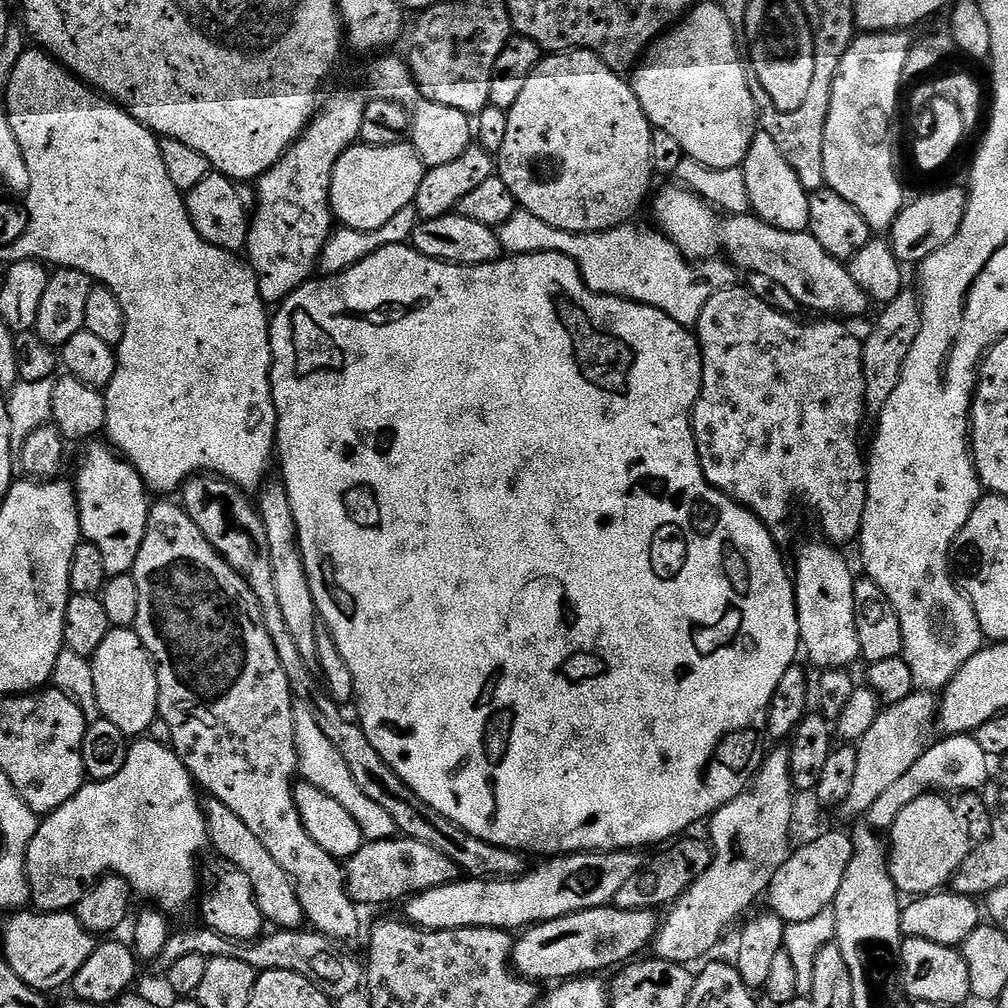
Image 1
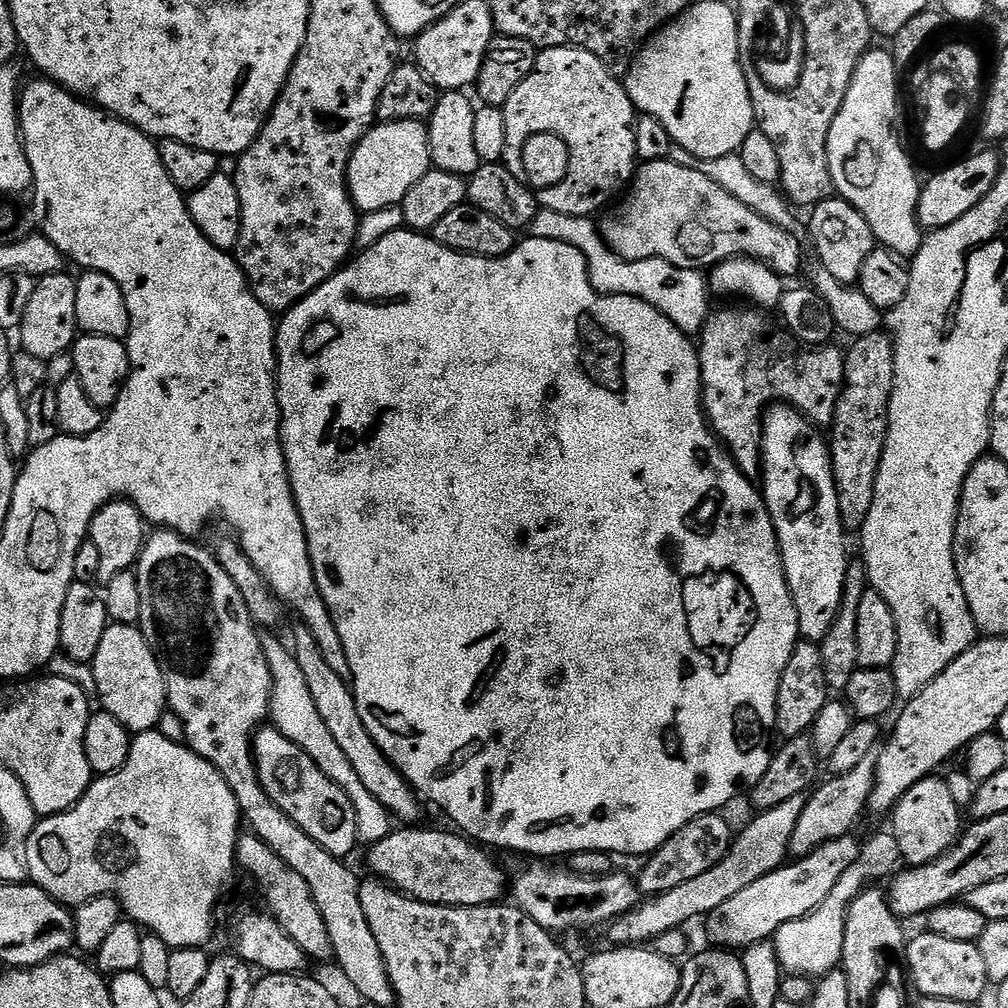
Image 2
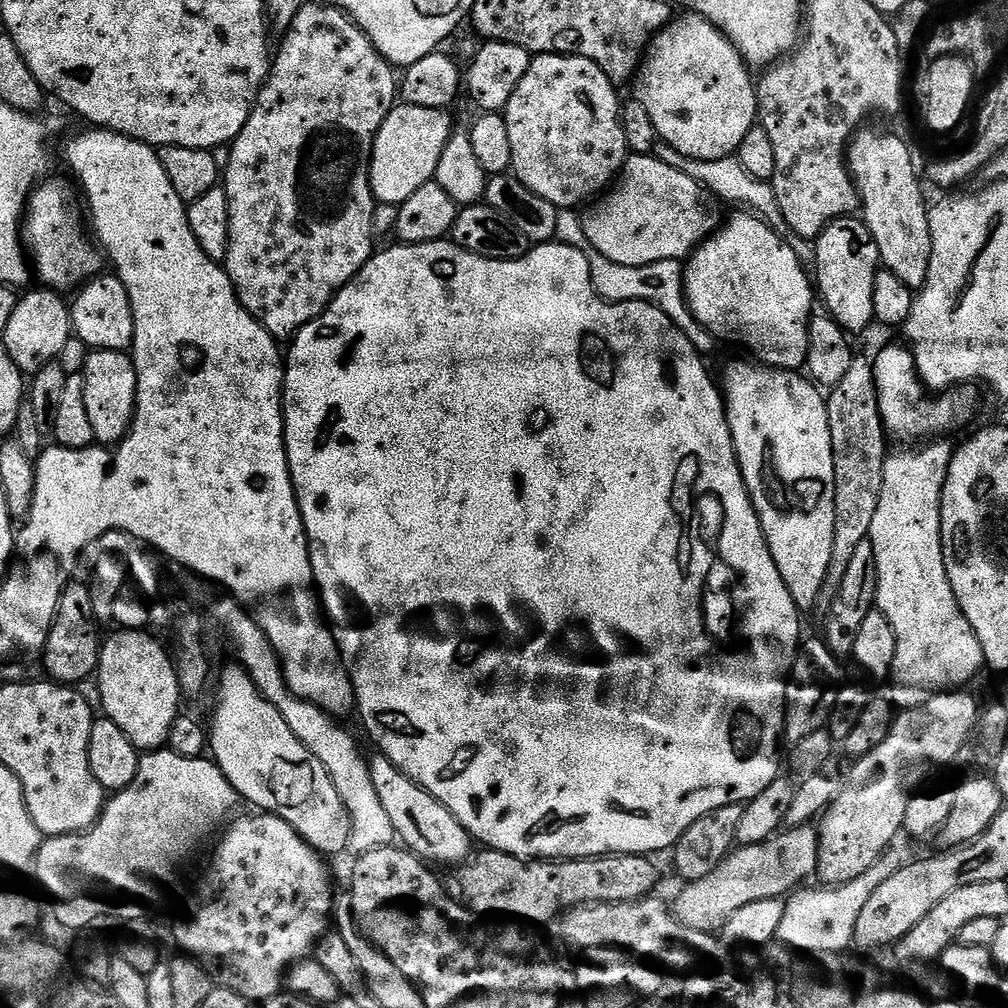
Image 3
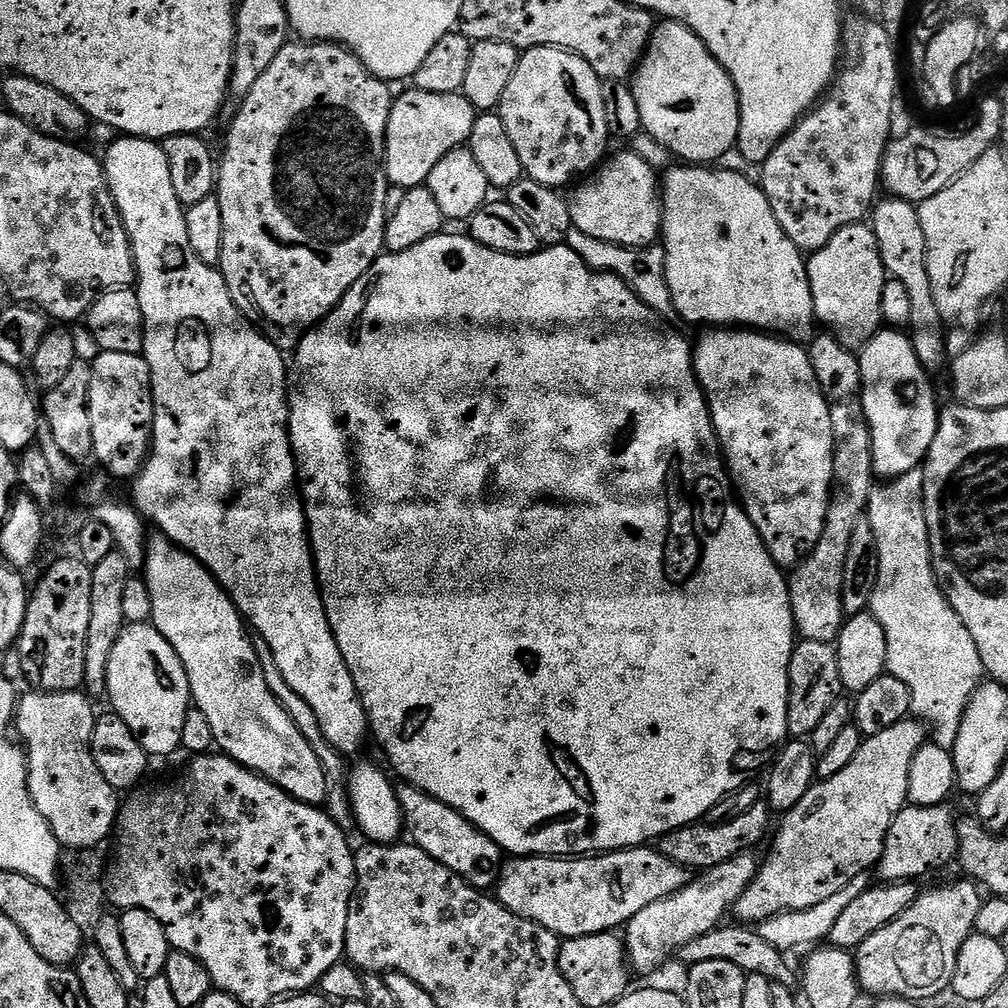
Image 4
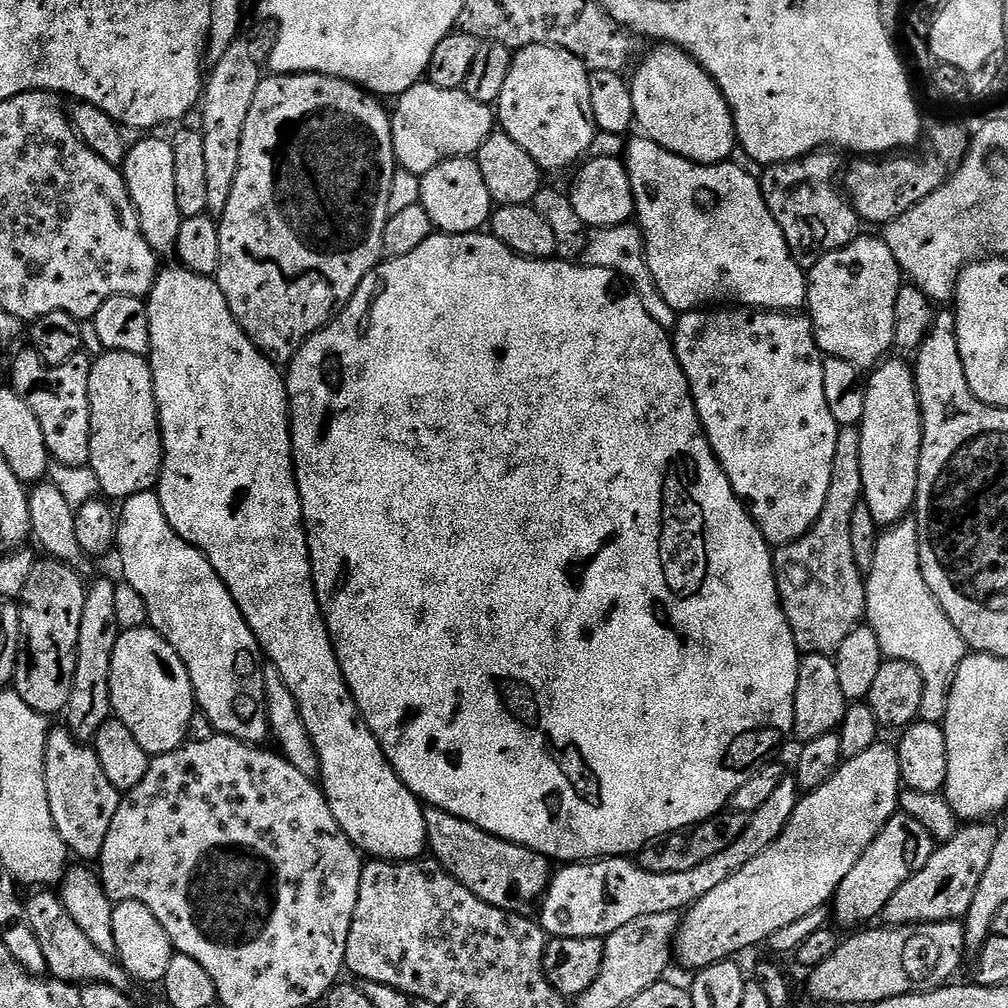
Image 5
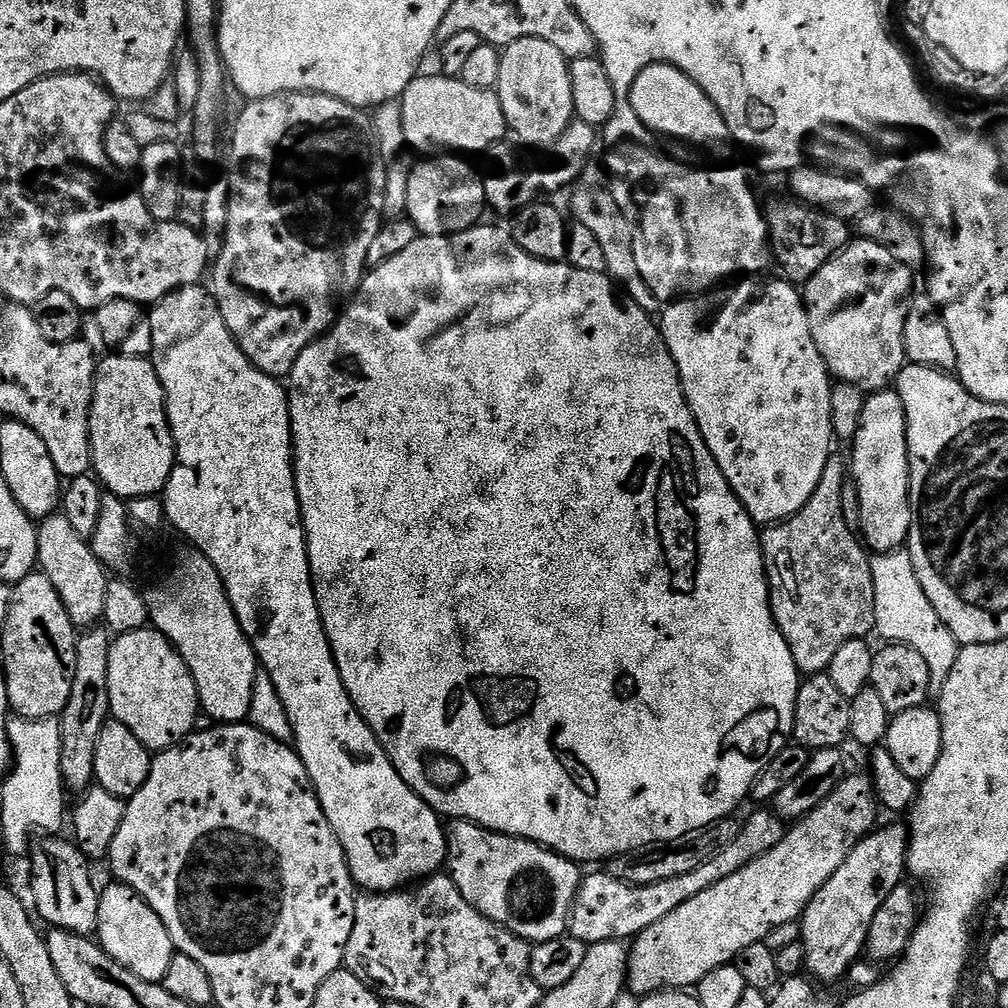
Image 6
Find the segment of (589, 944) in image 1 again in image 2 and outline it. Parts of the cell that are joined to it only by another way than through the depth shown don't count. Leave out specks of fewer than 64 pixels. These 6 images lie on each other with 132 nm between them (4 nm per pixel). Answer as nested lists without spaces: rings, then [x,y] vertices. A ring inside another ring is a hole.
[[[795,796],[782,806],[774,806],[770,810],[756,814],[756,817],[735,833],[732,848],[706,874],[694,878],[691,882],[682,882],[682,886],[674,886],[674,890],[653,895],[622,914],[607,925],[606,932],[613,945],[644,946],[655,941],[668,931],[683,929],[691,920],[707,918],[724,902],[742,892],[746,887],[765,878],[772,871],[777,871],[786,864],[790,856],[794,830],[798,830],[798,822],[802,818],[802,810],[806,810],[809,797]]]

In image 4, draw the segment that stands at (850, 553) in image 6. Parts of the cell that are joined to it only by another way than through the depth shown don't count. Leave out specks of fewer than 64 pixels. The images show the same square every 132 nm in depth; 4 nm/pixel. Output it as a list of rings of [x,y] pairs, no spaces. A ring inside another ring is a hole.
[[[854,399],[831,405],[830,422],[834,434],[832,499],[828,501],[822,538],[812,553],[791,573],[788,593],[799,639],[832,646],[840,637],[846,619],[842,606],[842,586],[850,537],[854,535],[854,526],[865,519],[877,474],[874,470],[870,422],[864,404]]]

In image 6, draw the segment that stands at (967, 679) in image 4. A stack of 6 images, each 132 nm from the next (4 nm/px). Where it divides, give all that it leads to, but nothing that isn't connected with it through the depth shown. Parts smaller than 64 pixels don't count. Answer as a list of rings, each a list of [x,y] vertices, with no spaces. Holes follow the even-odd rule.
[[[908,551],[881,552],[873,555],[871,562],[874,574],[875,635],[880,635],[881,641],[905,644],[918,650],[918,654],[926,658],[926,666],[930,666],[930,693],[940,693],[946,678],[954,670],[961,645],[957,644],[954,634],[950,634],[948,627],[938,618],[938,610],[930,606],[930,598],[926,598],[922,582],[918,582],[918,574],[914,574],[914,562]]]

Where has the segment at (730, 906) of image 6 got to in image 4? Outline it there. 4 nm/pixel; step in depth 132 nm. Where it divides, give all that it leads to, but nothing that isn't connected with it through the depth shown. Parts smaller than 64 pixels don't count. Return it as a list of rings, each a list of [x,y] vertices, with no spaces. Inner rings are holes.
[[[915,718],[903,720],[882,734],[867,737],[846,770],[838,770],[834,778],[813,784],[806,798],[783,817],[784,825],[772,844],[772,853],[762,860],[750,886],[734,906],[734,916],[736,912],[740,919],[736,920],[748,926],[759,926],[782,912],[805,912],[838,894],[838,890],[854,878],[865,875],[869,871],[867,868],[875,869],[894,818],[909,803],[910,762],[914,762],[914,754],[918,754],[925,742],[925,725]]]

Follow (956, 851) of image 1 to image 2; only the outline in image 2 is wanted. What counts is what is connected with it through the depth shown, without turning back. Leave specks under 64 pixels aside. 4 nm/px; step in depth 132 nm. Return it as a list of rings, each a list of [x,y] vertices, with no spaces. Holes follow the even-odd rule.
[[[939,775],[927,776],[910,786],[890,813],[890,831],[898,838],[901,861],[908,866],[929,864],[949,852],[962,835],[960,814],[962,808],[956,804],[951,786]]]

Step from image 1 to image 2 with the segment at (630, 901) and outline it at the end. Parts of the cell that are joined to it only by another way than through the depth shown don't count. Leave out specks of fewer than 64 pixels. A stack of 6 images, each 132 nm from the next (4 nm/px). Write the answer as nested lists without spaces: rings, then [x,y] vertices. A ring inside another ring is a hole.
[[[707,812],[704,816],[694,818],[686,826],[682,826],[682,830],[675,832],[657,852],[651,853],[643,861],[643,864],[645,863],[644,869],[641,870],[640,876],[638,875],[638,885],[641,893],[659,894],[666,890],[674,890],[674,886],[682,886],[682,882],[691,882],[694,878],[706,874],[706,870],[718,866],[721,858],[731,850],[734,839],[734,828],[731,828],[722,817],[723,815],[715,812]]]

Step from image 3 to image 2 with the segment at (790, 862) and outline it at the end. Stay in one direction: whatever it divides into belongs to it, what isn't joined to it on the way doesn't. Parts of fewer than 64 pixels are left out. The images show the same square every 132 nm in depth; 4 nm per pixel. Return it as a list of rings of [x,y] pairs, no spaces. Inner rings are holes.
[[[875,755],[862,758],[862,763],[854,766],[854,770],[828,778],[824,785],[821,783],[811,793],[806,810],[802,810],[798,830],[794,830],[790,849],[793,857],[809,856],[831,840],[840,839],[853,831],[852,827],[859,822],[860,815],[868,808],[868,800],[872,797],[876,785],[876,761]]]

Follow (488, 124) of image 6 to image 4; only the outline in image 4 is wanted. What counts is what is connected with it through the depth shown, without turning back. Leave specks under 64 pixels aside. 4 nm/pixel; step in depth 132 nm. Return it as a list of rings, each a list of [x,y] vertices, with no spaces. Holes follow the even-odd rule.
[[[409,90],[395,97],[390,110],[390,122],[384,139],[384,169],[388,175],[389,185],[403,188],[419,188],[427,181],[430,170],[446,158],[455,148],[465,147],[470,138],[470,130],[474,130],[474,122],[478,113],[476,107],[460,92],[450,94],[426,94]]]

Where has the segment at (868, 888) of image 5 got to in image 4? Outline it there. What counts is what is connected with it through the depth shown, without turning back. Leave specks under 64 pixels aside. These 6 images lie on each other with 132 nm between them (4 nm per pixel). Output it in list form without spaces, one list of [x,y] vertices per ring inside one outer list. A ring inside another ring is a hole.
[[[905,806],[896,815],[884,843],[884,852],[878,865],[879,879],[885,884],[903,884],[919,881],[919,876],[936,872],[957,859],[960,851],[958,820],[952,817],[948,806],[918,808]]]

